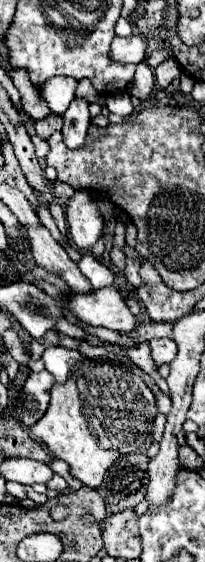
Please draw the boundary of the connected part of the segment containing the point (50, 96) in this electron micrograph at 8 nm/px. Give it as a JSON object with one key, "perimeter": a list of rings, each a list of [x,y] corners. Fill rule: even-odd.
{"perimeter":[[[56,76],[42,84],[40,94],[48,102],[48,106],[54,114],[64,114],[68,110],[70,102],[74,100],[76,86],[78,86],[78,80],[72,80],[66,76]]]}

